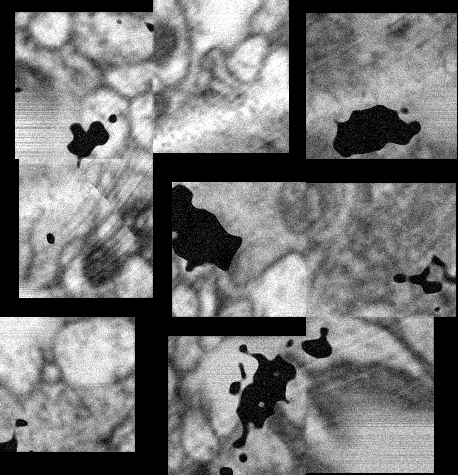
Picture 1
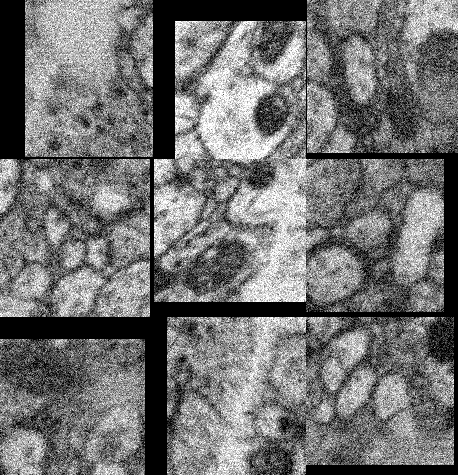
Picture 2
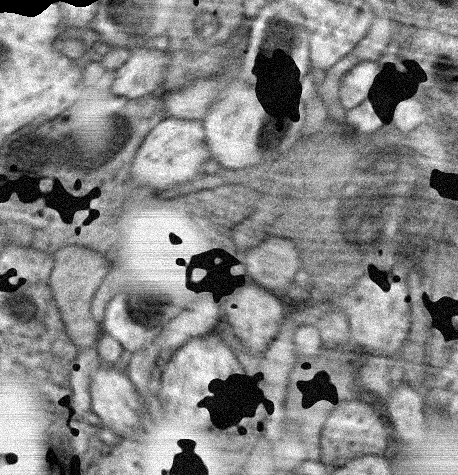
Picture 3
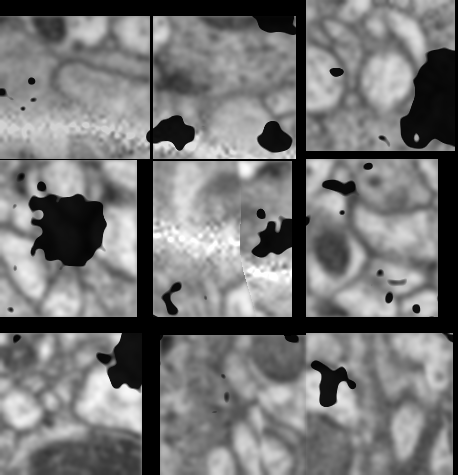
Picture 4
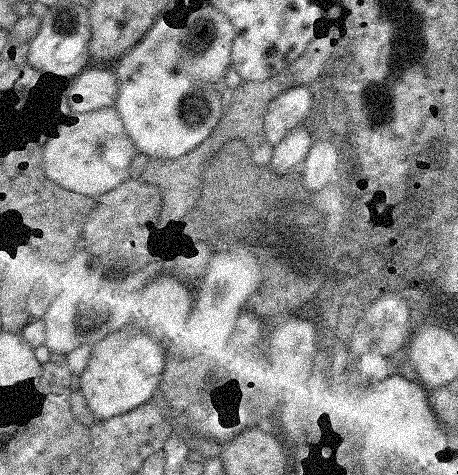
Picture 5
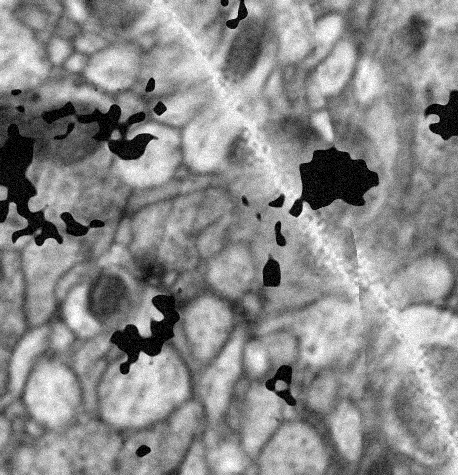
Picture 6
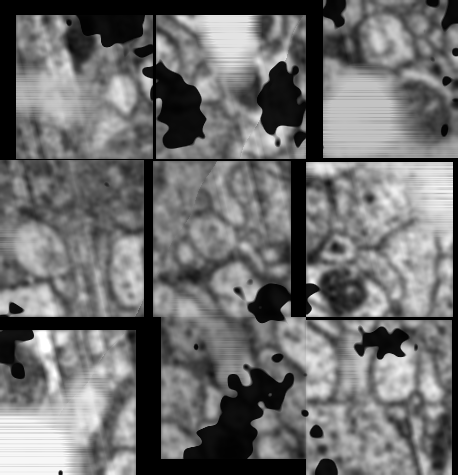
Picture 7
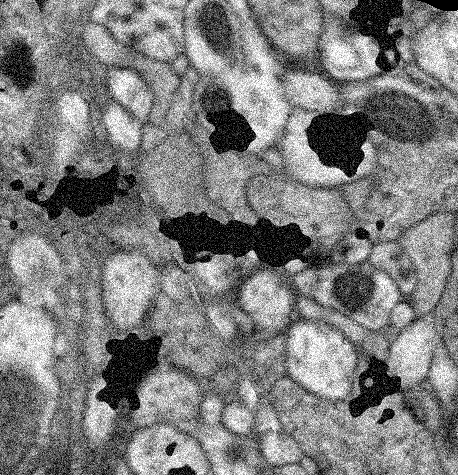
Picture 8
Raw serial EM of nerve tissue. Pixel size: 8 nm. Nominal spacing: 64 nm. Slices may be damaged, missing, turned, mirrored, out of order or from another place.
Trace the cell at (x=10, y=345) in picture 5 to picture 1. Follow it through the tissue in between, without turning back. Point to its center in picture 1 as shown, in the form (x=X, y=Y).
(x=15, y=357)

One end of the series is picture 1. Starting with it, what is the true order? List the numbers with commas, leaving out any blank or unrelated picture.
1, 4, 6, 3, 7, 8, 2, 5

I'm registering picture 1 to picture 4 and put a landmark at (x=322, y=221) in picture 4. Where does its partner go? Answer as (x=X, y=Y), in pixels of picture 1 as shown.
(x=171, y=9)

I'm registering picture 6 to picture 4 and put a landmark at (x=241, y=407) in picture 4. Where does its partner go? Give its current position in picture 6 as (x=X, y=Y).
(x=345, y=15)

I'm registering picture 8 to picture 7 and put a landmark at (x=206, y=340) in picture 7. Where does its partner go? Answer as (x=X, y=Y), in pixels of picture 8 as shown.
(x=203, y=345)

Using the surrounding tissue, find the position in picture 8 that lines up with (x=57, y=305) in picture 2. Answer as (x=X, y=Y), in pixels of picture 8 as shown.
(x=252, y=471)

